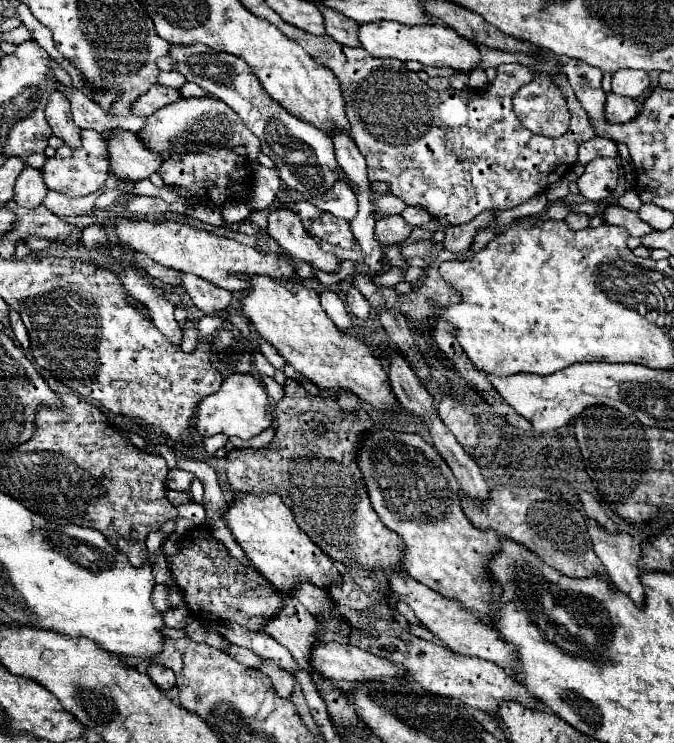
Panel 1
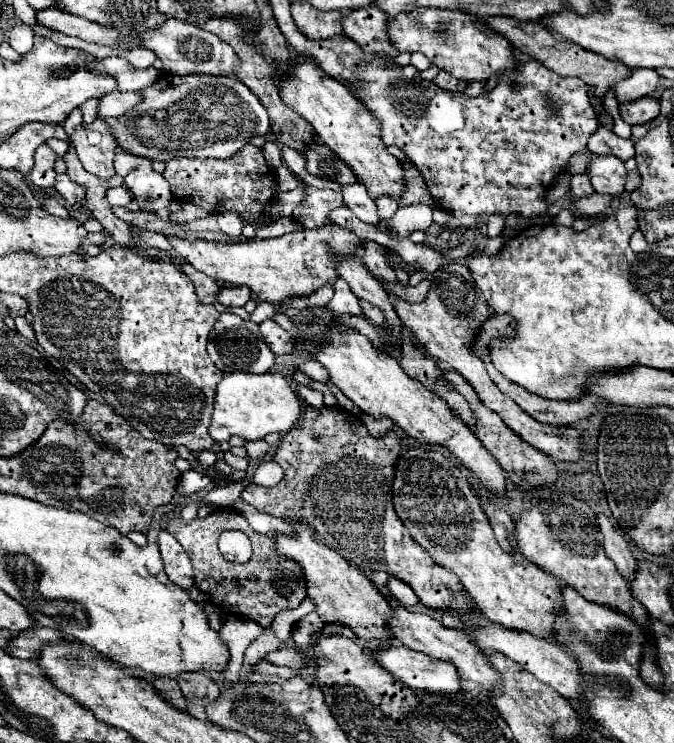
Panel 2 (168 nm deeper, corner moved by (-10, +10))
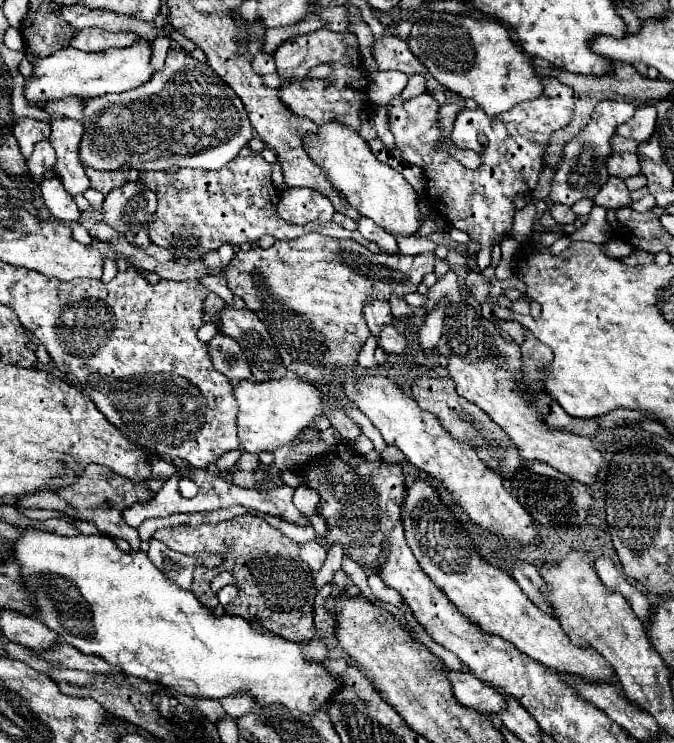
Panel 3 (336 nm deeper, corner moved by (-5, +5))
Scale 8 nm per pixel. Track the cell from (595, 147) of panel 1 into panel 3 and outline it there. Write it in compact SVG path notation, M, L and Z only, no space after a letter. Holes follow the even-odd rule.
M612 154L606 162L610 176L618 176L618 178L630 178L640 174L640 162L636 154Z

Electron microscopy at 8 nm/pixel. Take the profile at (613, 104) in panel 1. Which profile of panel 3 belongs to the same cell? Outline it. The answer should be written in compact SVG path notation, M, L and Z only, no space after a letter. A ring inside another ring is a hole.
M638 106L630 122L624 122L622 126L618 126L618 134L624 138L632 138L636 142L646 142L654 134L654 126L656 126L656 108Z

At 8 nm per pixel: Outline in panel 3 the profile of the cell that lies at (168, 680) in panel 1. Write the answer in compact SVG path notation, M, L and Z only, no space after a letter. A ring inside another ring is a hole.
M195 698L194 701L200 712L214 724L226 716L226 712L224 712L224 708L222 708L222 704L218 700Z

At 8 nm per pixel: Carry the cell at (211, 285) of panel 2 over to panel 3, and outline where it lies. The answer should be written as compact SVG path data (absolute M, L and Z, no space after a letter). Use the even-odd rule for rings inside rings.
M210 294L210 296L206 298L206 302L204 302L204 312L206 312L206 316L208 316L208 318L204 318L204 322L214 322L214 324L218 324L218 314L222 312L222 306L224 306L224 302L222 302L216 294Z

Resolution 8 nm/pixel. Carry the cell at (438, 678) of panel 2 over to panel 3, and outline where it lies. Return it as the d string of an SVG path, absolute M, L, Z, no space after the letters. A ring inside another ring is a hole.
M448 670L448 678L454 686L456 700L462 706L474 708L474 710L480 710L486 714L496 714L496 712L506 710L506 698L492 686L480 682L474 674Z

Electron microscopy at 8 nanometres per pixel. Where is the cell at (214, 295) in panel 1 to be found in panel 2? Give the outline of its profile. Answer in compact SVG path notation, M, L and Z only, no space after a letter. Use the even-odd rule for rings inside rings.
M221 285L219 293L217 293L217 301L223 305L245 305L249 301L251 291L245 285L239 287L225 287Z

